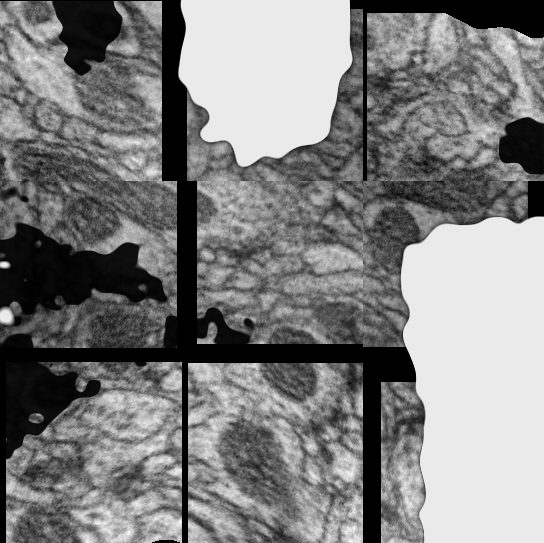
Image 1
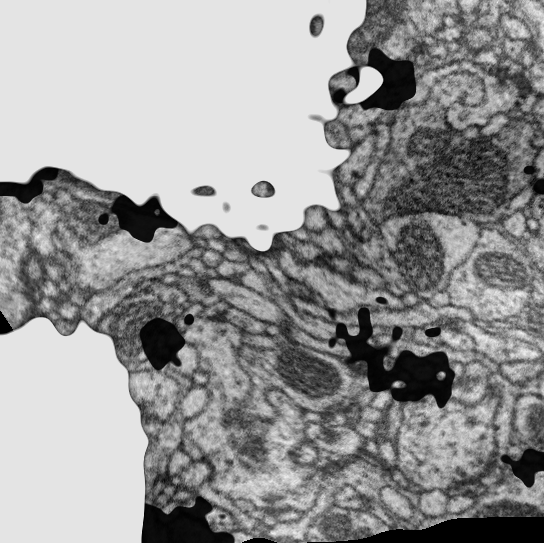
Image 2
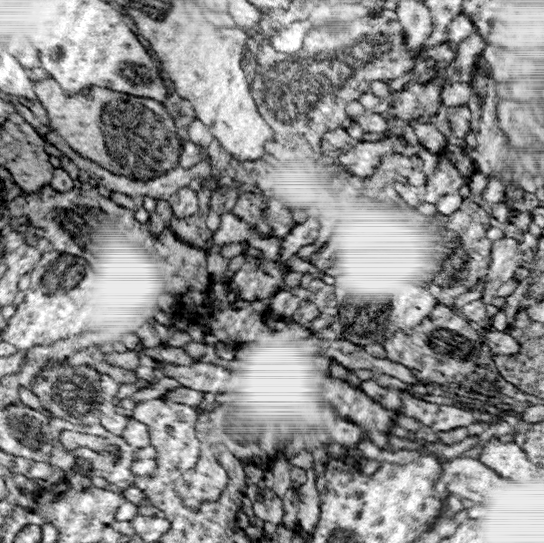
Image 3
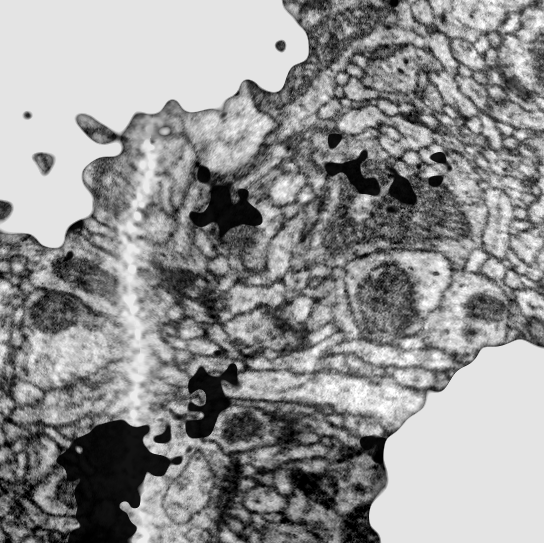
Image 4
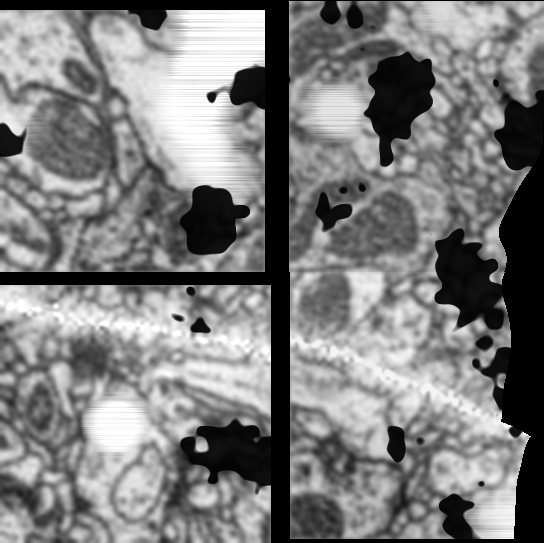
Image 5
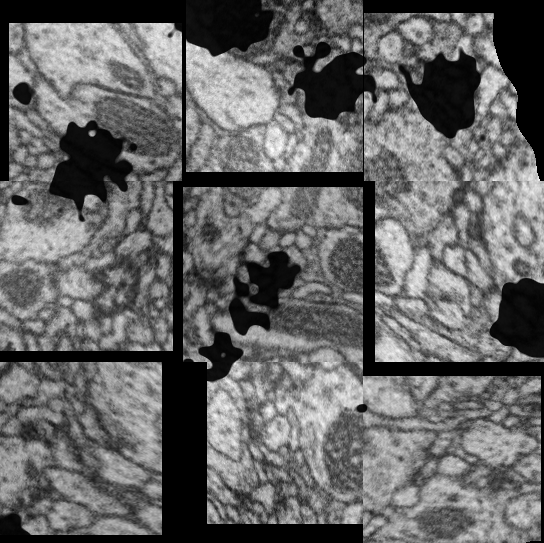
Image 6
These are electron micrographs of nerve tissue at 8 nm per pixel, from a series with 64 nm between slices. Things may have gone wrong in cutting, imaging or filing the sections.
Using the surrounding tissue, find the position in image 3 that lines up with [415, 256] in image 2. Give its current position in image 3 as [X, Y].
[360, 303]

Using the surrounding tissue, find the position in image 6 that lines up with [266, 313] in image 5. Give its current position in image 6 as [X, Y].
[315, 251]

